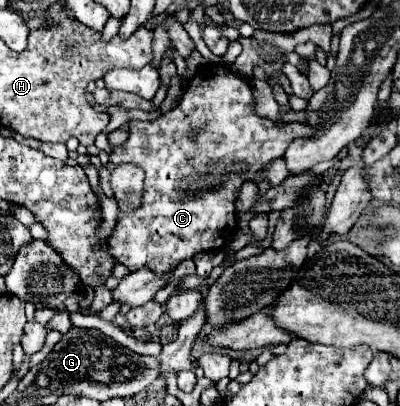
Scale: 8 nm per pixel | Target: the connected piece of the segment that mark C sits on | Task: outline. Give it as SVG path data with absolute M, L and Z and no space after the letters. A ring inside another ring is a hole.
M208 66L190 78L180 102L170 112L152 122L128 122L130 138L122 146L112 146L108 166L98 170L100 186L110 198L112 190L106 188L110 168L132 162L146 172L142 206L118 218L110 236L108 252L120 264L132 272L146 266L162 276L196 252L216 250L214 238L234 232L234 202L242 184L252 180L266 162L284 156L294 138L316 132L300 122L276 126L252 112L252 100L252 88L244 78L226 66Z

